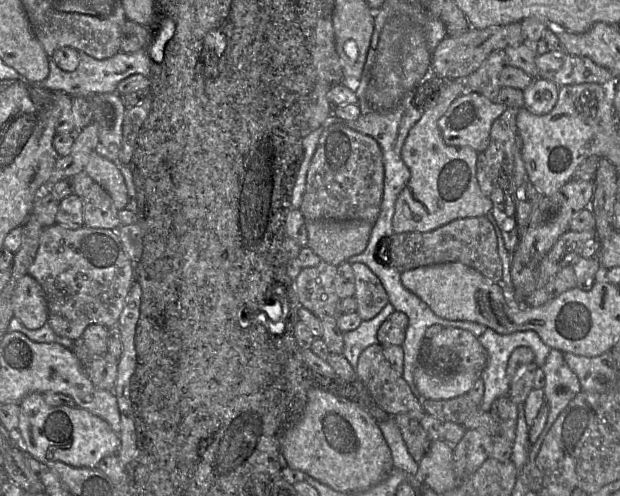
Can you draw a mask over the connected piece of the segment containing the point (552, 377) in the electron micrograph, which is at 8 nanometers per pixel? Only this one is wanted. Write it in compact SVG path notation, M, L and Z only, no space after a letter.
M551 349L541 369L545 374L543 390L545 404L549 407L549 414L542 433L536 442L529 446L528 462L534 462L544 437L554 421L569 402L581 391L579 379L565 362L563 352Z

